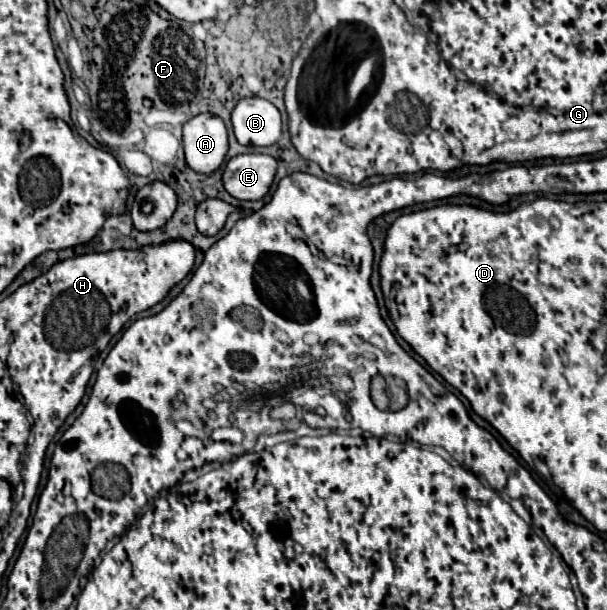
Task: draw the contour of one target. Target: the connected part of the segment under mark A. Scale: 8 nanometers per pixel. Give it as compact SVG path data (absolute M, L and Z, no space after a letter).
M201 113L183 125L187 165L197 173L213 173L225 161L229 139L221 117Z

